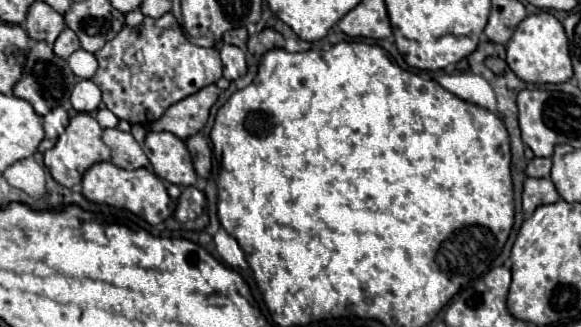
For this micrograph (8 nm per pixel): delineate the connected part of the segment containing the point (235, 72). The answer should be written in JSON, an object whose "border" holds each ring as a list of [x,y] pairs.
{"border":[[[225,44],[221,48],[221,60],[223,60],[223,78],[227,78],[229,82],[247,74],[245,54],[237,46]]]}

